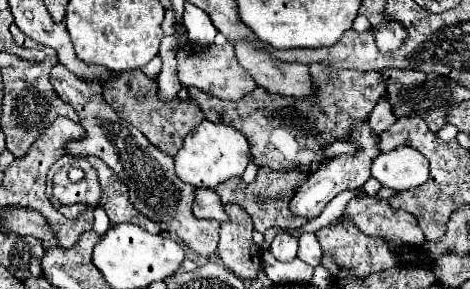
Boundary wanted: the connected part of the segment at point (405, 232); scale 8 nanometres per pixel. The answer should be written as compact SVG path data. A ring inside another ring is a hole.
M353 197L341 219L349 219L357 229L371 237L405 241L407 245L421 247L425 237L417 225L417 219L401 209L393 209L387 201L377 197Z

